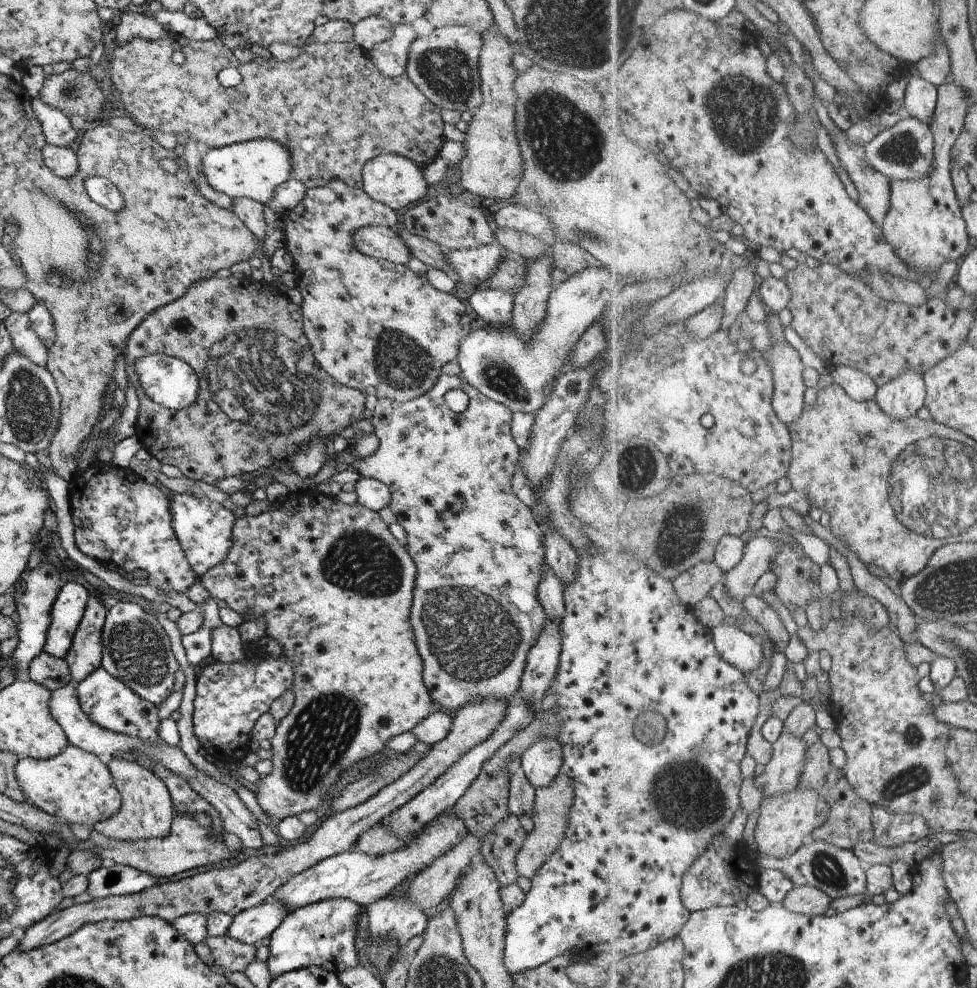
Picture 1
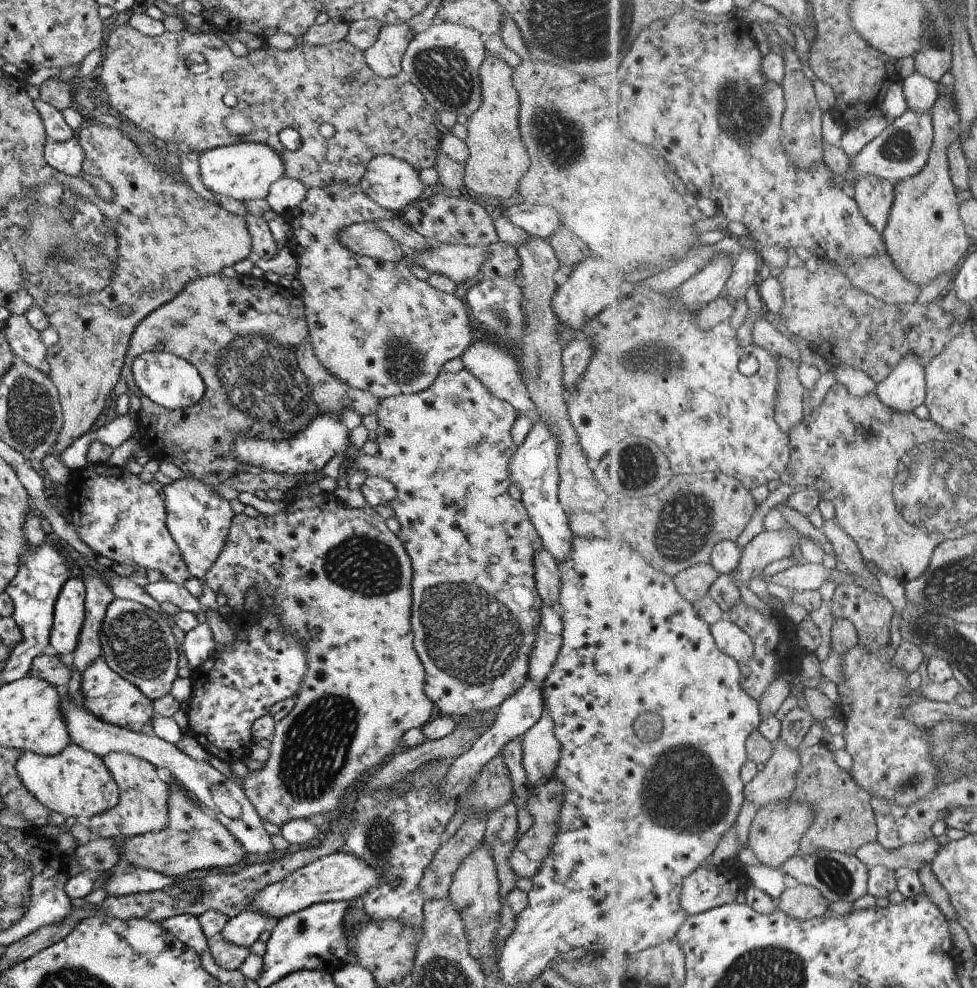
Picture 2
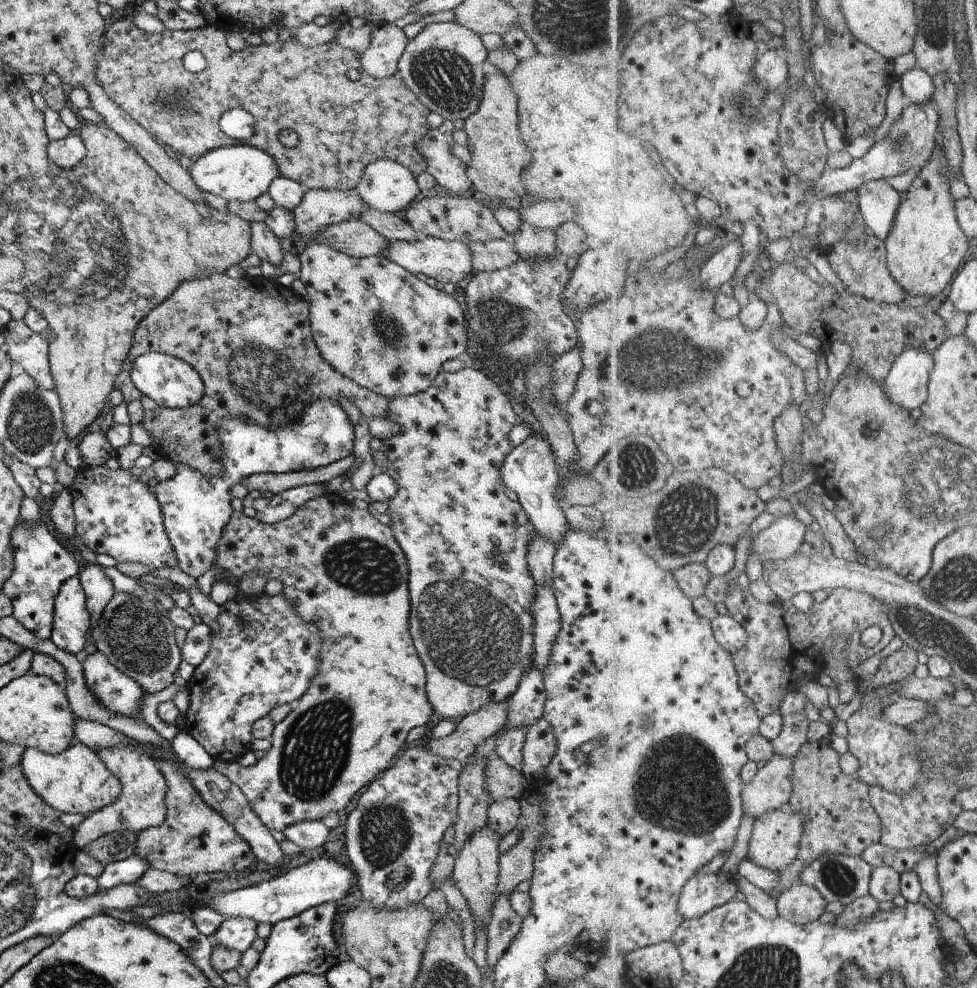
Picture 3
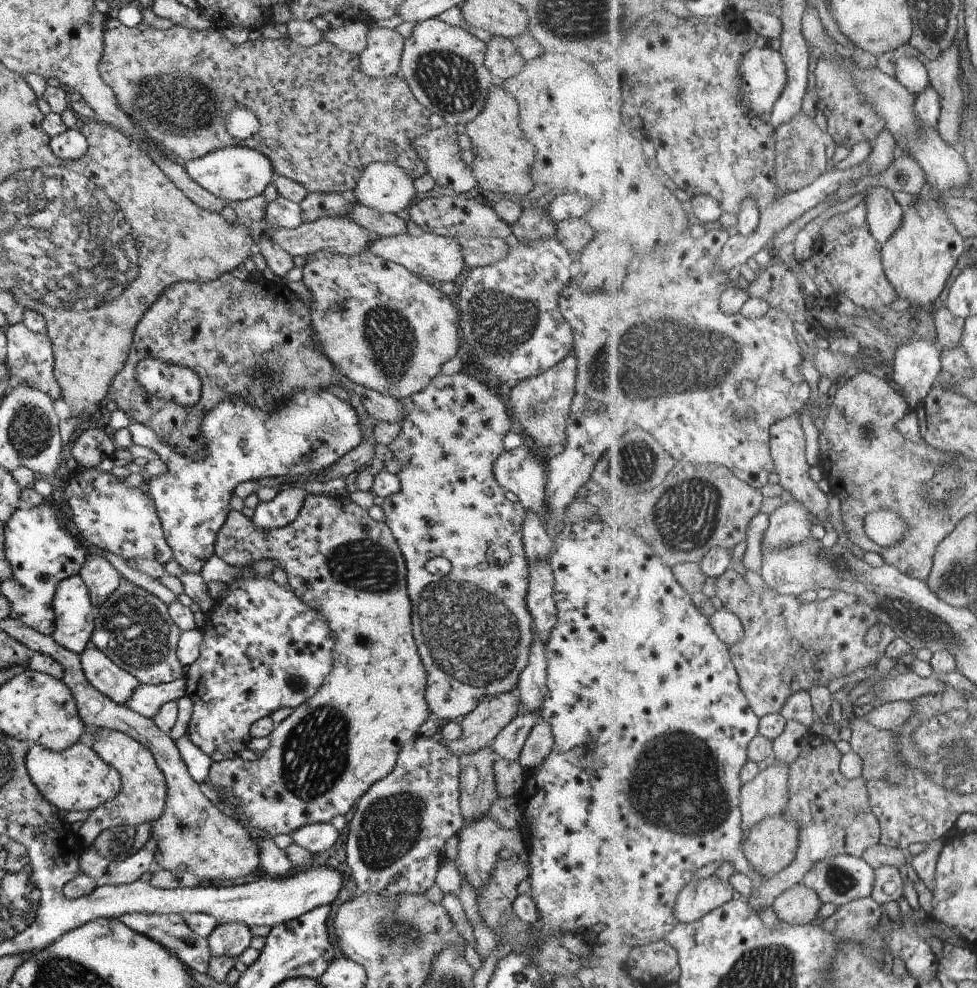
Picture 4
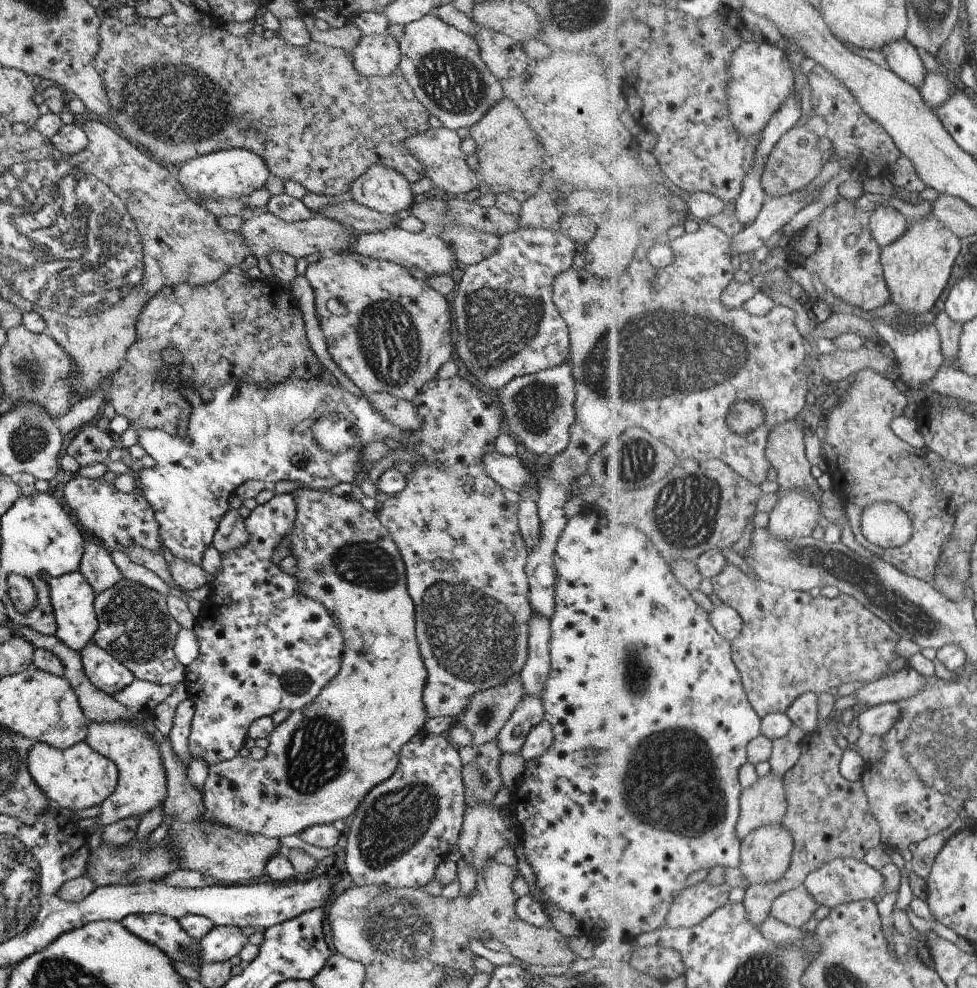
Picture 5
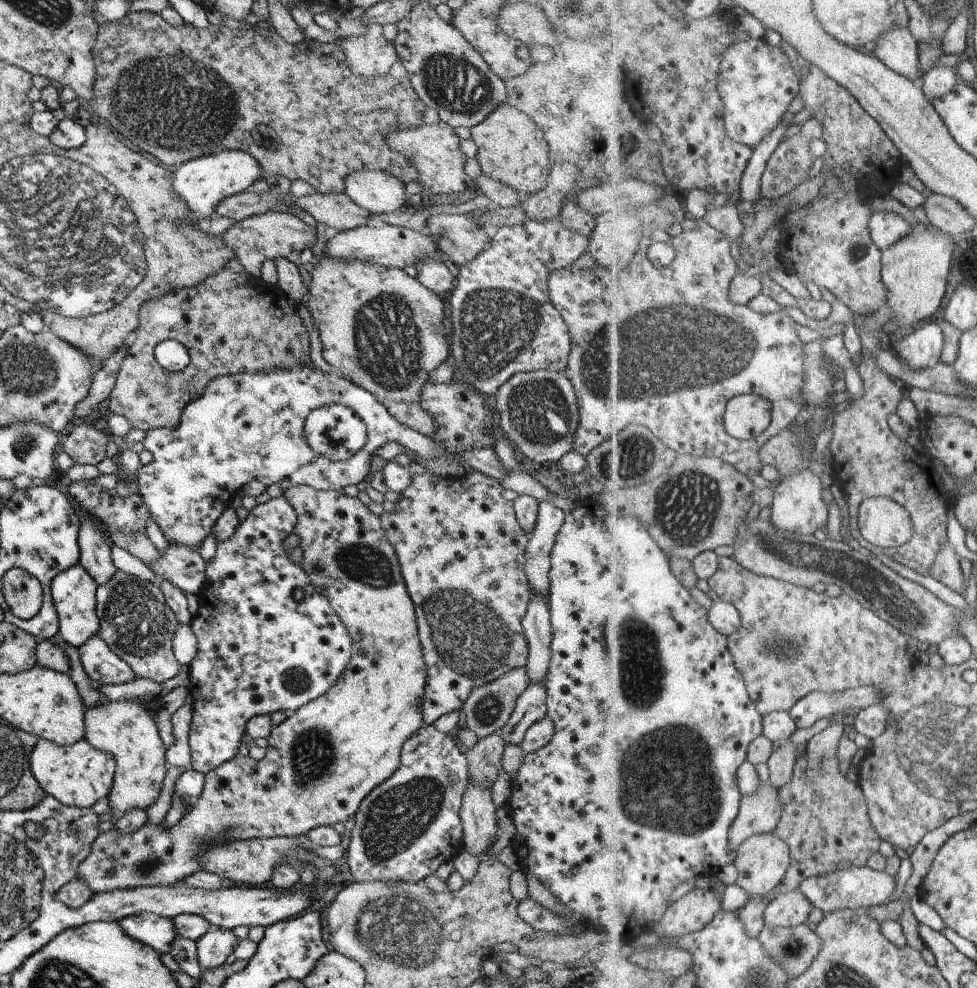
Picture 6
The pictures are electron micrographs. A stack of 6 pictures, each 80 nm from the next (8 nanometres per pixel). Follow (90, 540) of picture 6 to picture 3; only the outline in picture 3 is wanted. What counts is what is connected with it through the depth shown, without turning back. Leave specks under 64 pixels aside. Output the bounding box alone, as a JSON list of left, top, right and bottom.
[76,564,114,632]

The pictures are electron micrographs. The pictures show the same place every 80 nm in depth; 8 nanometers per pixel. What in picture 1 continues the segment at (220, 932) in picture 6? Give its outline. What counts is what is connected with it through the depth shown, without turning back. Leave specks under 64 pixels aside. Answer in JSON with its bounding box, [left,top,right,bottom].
[226,898,289,944]

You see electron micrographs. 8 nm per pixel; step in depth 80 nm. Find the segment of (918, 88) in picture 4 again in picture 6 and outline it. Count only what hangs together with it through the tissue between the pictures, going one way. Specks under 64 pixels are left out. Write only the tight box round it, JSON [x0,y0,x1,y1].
[870,27,922,82]

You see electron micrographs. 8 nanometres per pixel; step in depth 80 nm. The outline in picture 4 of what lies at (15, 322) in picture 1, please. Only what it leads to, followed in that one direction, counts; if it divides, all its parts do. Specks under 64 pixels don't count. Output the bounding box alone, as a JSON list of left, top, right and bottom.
[3,323,60,401]

